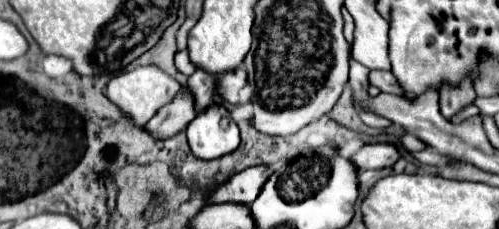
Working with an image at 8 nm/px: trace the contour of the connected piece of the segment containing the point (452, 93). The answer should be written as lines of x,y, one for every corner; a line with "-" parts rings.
465,76
465,80
459,80
457,84
441,84
441,114
449,120
455,112
459,112
459,108
467,106
473,102
473,98
477,96
473,90
473,80
471,76

